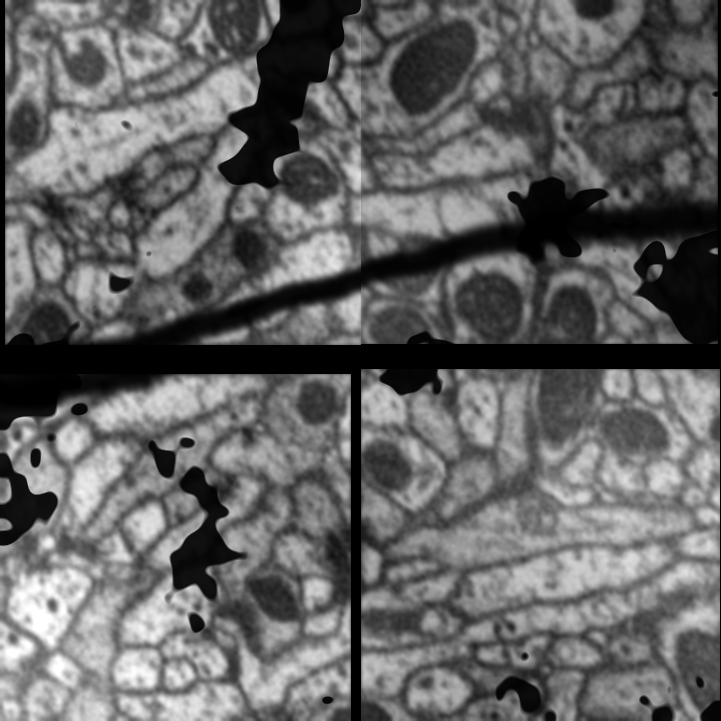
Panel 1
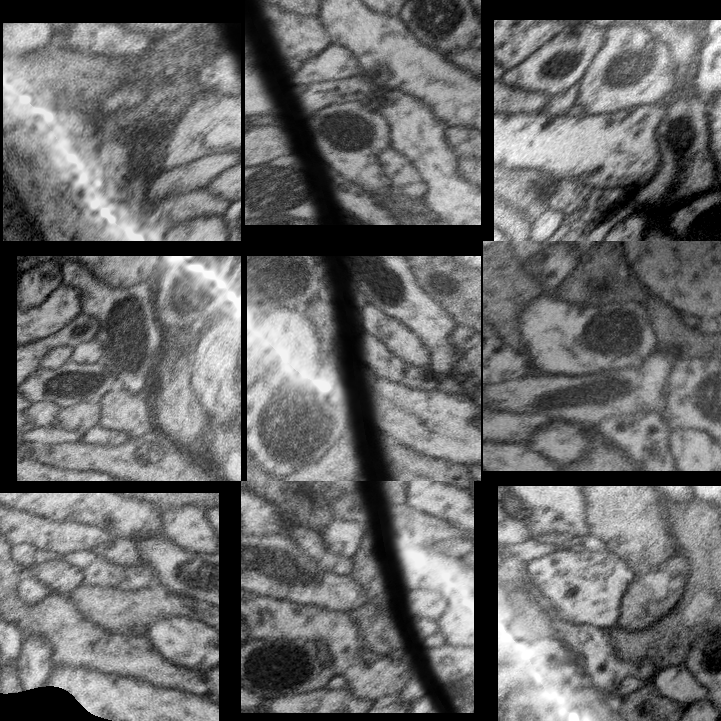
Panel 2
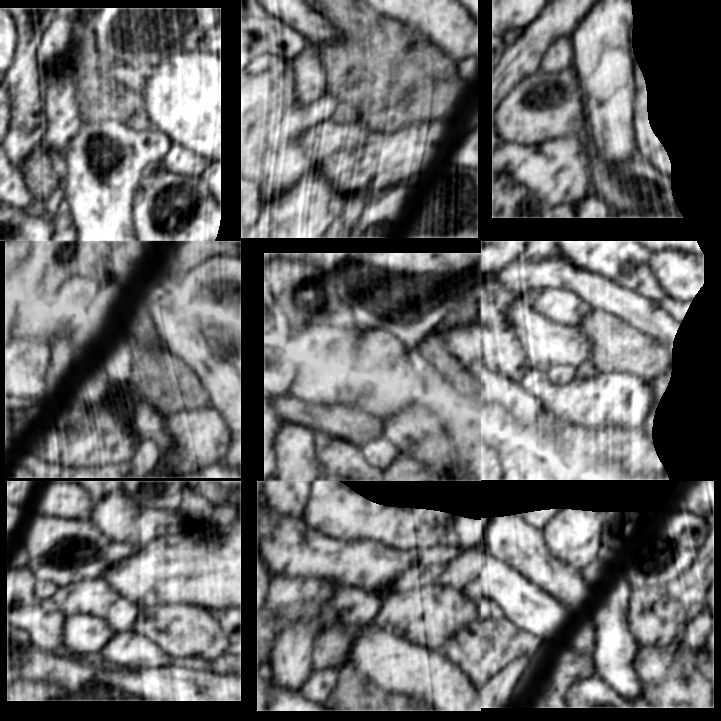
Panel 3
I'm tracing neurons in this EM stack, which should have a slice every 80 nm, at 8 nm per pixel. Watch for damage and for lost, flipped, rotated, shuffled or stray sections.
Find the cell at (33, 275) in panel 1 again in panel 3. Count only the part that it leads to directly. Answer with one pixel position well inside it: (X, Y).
(198, 99)

